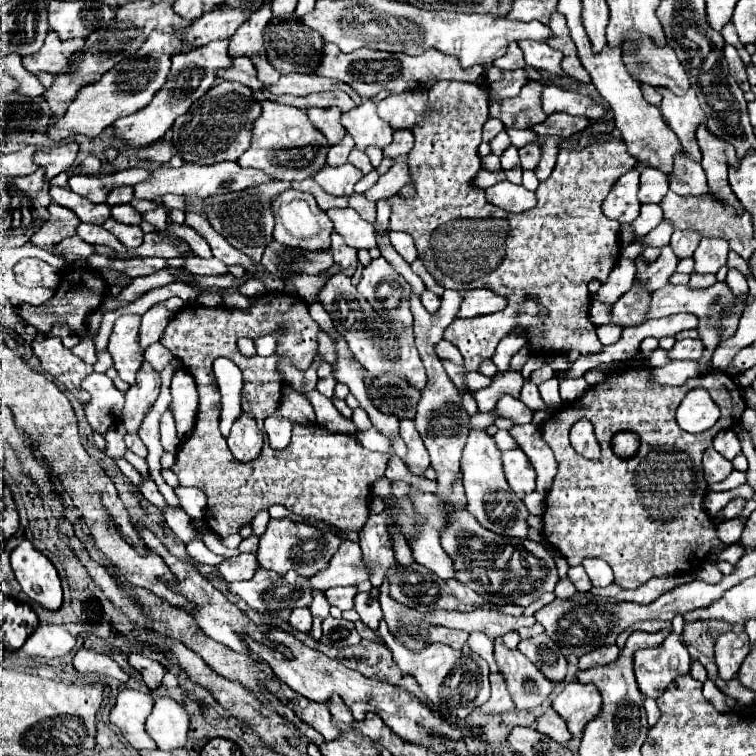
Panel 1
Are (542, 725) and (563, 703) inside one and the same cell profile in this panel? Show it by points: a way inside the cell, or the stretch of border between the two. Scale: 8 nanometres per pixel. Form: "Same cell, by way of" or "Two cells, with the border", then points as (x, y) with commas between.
Two cells, with the border (552, 708), (565, 719), (572, 736)

